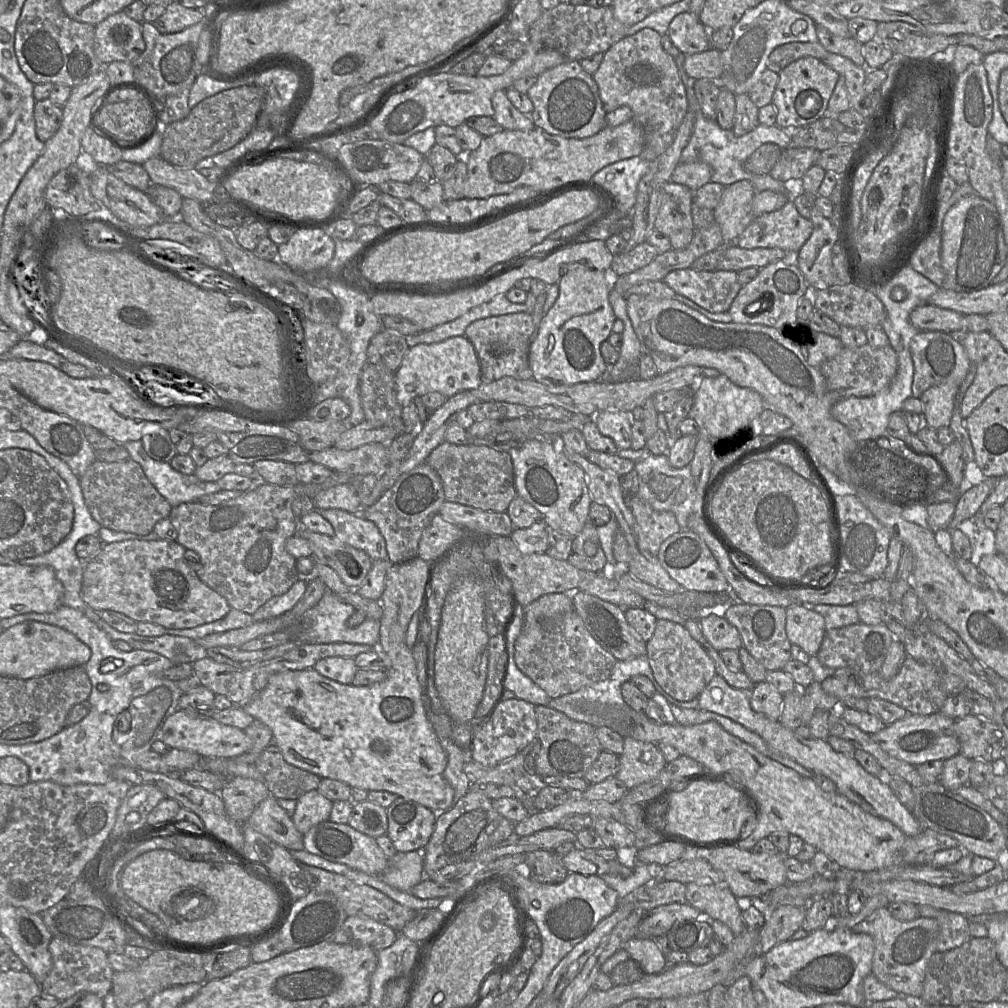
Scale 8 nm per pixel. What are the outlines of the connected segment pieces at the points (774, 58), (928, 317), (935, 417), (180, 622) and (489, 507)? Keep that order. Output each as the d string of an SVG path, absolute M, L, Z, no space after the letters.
M793 42L776 47L768 58L767 68L780 73L786 66L803 57L814 57L823 61L830 54L817 42Z
M930 304L916 307L910 313L909 319L919 331L950 333L965 328L965 315Z
M955 383L935 385L921 395L926 423L935 430L949 427L959 386Z
M124 540L103 544L99 553L84 560L81 598L95 611L114 610L136 622L148 622L168 629L194 628L222 619L230 611L227 600L200 580L184 558L185 548L176 540Z
M445 440L432 450L425 463L440 477L446 501L484 511L506 512L518 495L509 452L488 446L455 445Z

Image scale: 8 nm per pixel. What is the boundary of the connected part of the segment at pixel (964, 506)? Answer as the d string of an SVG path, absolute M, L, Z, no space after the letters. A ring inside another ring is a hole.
M986 478L979 485L970 487L961 493L955 502L955 511L949 523L949 530L957 529L964 520L973 517L980 509L983 502L991 494L998 478Z

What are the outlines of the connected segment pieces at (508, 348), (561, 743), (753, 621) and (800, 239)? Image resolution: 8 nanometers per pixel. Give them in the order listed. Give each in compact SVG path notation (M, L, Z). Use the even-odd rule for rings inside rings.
M528 312L492 316L472 322L465 335L473 344L481 367L482 382L490 383L503 377L518 380L533 378L529 349L534 338L534 321Z
M535 706L538 723L537 739L541 742L541 749L536 757L536 769L541 776L563 776L569 778L583 778L602 751L596 736L596 728L588 723L570 719L564 713L548 706Z
M733 601L723 610L724 618L733 625L740 634L743 647L762 664L767 671L782 670L792 659L791 643L786 635L786 609L778 606L759 606Z
M790 200L776 211L754 217L733 244L744 249L780 248L790 256L794 256L809 239L812 231L813 224L810 219L801 216L794 202Z

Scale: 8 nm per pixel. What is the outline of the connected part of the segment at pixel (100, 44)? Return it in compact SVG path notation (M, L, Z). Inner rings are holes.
M123 11L95 25L94 54L102 65L113 61L133 62L145 50L141 22Z

